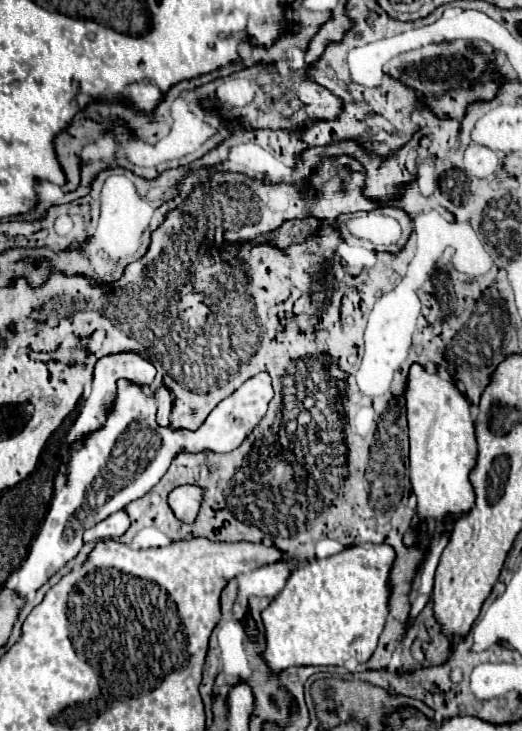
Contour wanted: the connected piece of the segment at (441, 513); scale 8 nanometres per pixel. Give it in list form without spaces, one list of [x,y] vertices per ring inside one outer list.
[[[412,365],[404,395],[410,435],[410,483],[418,499],[410,531],[404,535],[404,545],[428,551],[430,545],[448,531],[446,523],[450,517],[456,521],[474,507],[476,495],[470,483],[470,471],[476,467],[478,447],[470,401],[462,397],[450,381],[442,379],[438,373],[430,375],[420,365]]]

